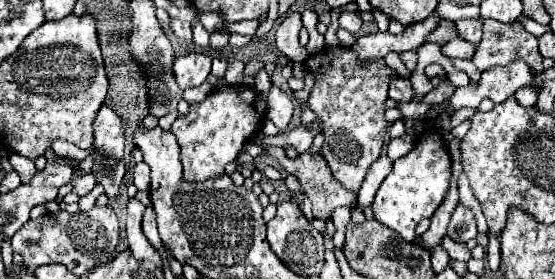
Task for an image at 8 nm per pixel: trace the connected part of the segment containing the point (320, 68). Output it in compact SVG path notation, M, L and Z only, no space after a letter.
M323 47L321 53L307 57L305 65L315 75L315 85L309 95L309 107L323 123L325 141L321 155L325 157L333 177L347 191L357 195L371 163L375 163L381 155L385 131L389 125L383 117L383 103L387 99L389 77L393 77L395 71L387 67L383 59L361 65L349 47Z

